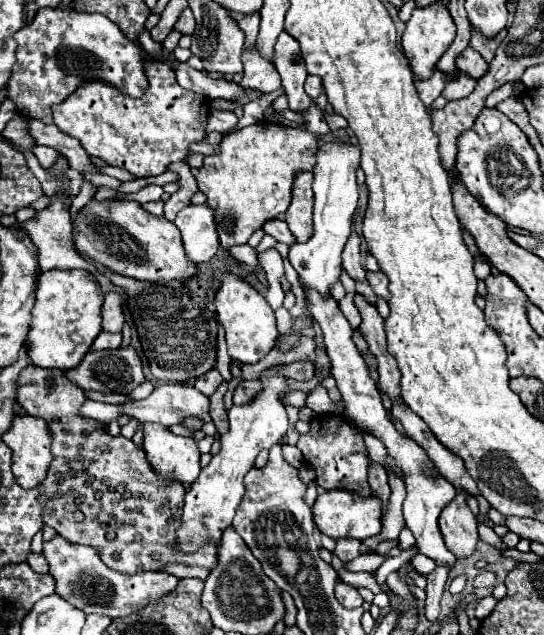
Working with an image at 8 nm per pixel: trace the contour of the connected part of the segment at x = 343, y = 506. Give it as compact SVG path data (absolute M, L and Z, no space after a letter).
M332 489L332 491L324 491L318 495L318 499L312 507L312 515L314 515L314 523L318 525L318 529L324 535L328 535L332 539L354 537L354 539L364 541L366 537L380 533L382 501L374 493L364 497L354 491L346 491L346 489Z

